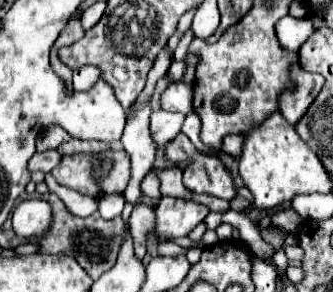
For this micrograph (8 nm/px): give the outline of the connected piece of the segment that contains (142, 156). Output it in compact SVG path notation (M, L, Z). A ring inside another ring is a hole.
M163 47L163 51L161 51L161 53L157 55L157 59L155 59L155 65L153 65L151 73L147 75L147 85L145 85L143 93L139 95L139 99L137 99L137 107L135 107L135 113L127 119L127 125L125 125L125 131L123 131L123 137L121 137L123 149L125 149L125 151L129 153L129 157L131 157L131 179L129 179L129 185L127 185L125 193L123 193L123 197L125 197L129 203L133 203L133 205L139 201L139 197L141 197L141 181L143 181L143 177L147 175L147 171L153 167L153 161L155 161L153 141L151 141L149 125L147 125L147 123L149 123L149 115L151 115L149 101L151 101L151 95L153 95L153 91L155 91L155 83L157 83L157 79L161 79L161 77L167 73L169 65L171 65L171 55L169 55L167 47Z

